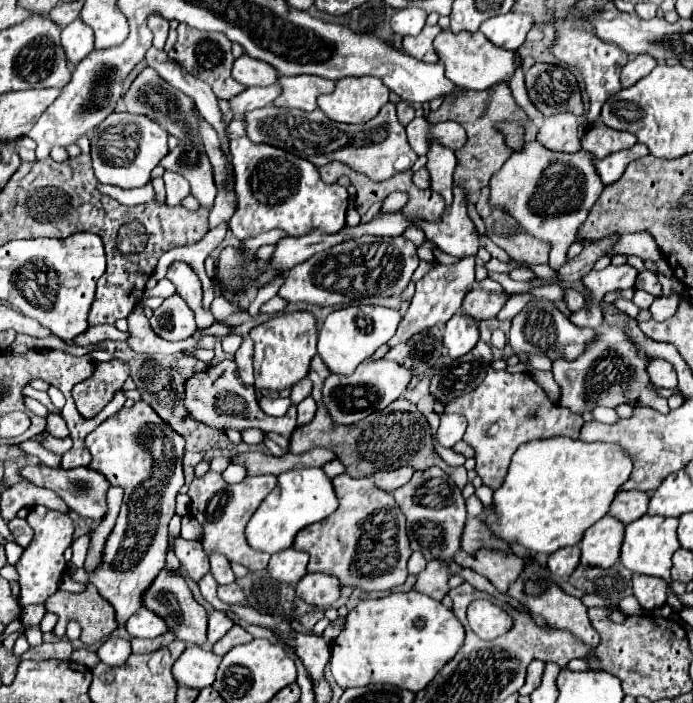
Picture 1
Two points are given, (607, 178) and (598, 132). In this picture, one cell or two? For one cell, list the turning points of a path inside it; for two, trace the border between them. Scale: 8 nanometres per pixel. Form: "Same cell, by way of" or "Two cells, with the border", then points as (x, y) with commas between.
Two cells, with the border (594, 158), (602, 159), (610, 154), (614, 154), (614, 152), (632, 148), (634, 144), (638, 143)

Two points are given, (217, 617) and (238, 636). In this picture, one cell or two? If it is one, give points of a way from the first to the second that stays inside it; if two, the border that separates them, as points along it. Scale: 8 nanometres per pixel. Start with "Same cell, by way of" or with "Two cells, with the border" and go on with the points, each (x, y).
Two cells, with the border (210, 646), (217, 644), (218, 640), (221, 640), (230, 631), (230, 628), (232, 628), (232, 626), (234, 625)

